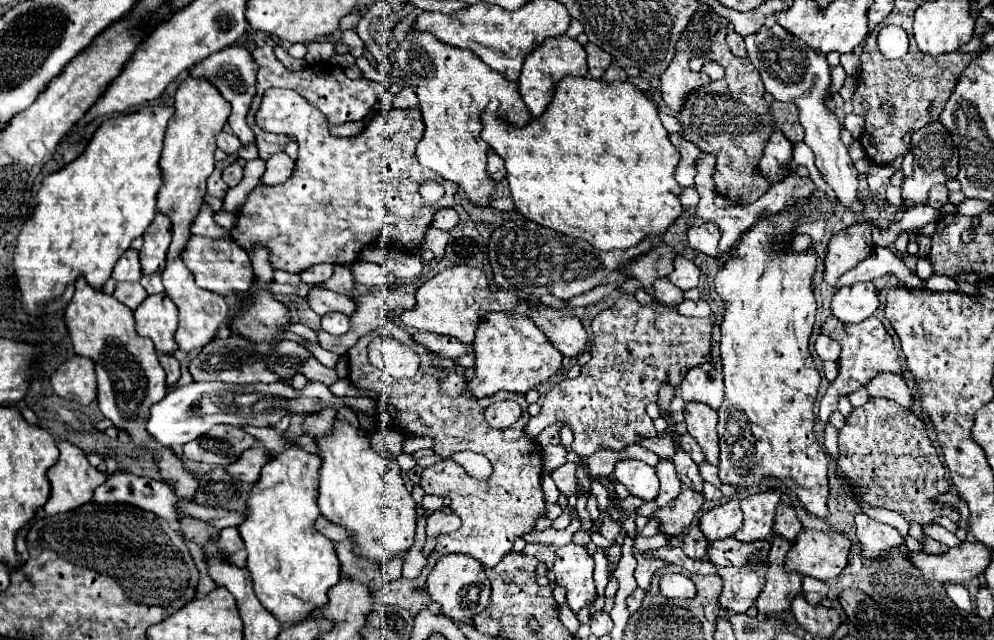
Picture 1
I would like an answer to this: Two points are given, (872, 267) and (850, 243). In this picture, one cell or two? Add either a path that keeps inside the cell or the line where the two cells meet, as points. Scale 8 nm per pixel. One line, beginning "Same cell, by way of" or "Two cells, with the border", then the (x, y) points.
Two cells, with the border (835, 287), (842, 275), (851, 271), (867, 258), (870, 258), (875, 247)

